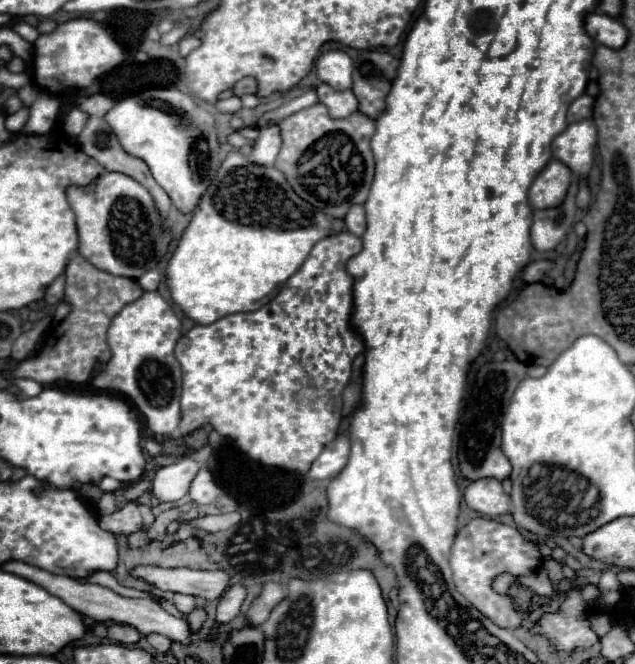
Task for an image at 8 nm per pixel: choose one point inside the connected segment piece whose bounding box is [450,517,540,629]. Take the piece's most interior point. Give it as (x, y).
(484, 548)

